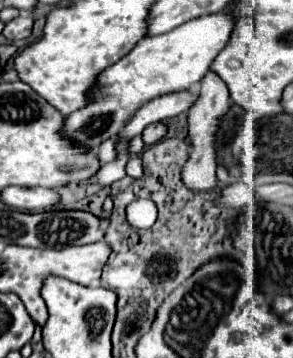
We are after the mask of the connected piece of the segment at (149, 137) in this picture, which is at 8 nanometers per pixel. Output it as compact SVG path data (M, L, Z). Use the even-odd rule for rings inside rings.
M156 122L156 124L146 126L144 132L142 132L144 144L146 144L146 146L152 146L152 144L160 142L160 140L166 136L166 132L168 132L168 128L166 128L166 124L162 124L162 122Z

